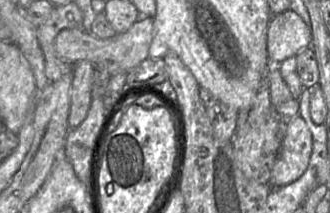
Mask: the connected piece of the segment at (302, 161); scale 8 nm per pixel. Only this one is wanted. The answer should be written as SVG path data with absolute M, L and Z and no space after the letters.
M296 115L287 127L269 184L285 186L300 178L309 166L312 144L312 134L306 122Z

